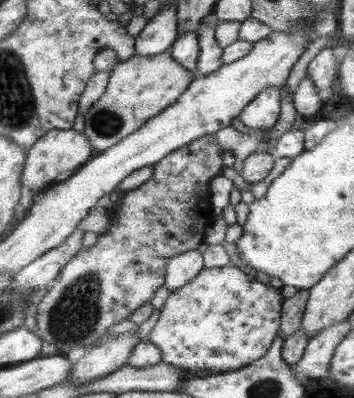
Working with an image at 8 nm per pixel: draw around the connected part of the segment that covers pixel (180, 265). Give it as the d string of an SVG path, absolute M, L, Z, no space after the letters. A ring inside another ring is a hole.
M192 249L169 259L165 273L165 287L172 292L192 281L203 268L203 254Z

